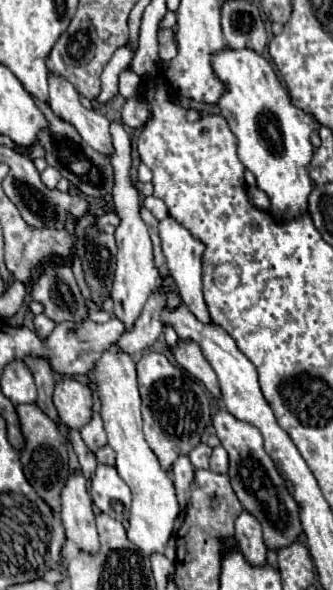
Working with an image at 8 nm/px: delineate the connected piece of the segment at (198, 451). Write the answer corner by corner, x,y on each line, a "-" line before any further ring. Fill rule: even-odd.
199,444
197,448
193,448
189,452
189,460
191,460
191,464
193,464
195,470
209,468
209,456
211,456
211,448
207,444

